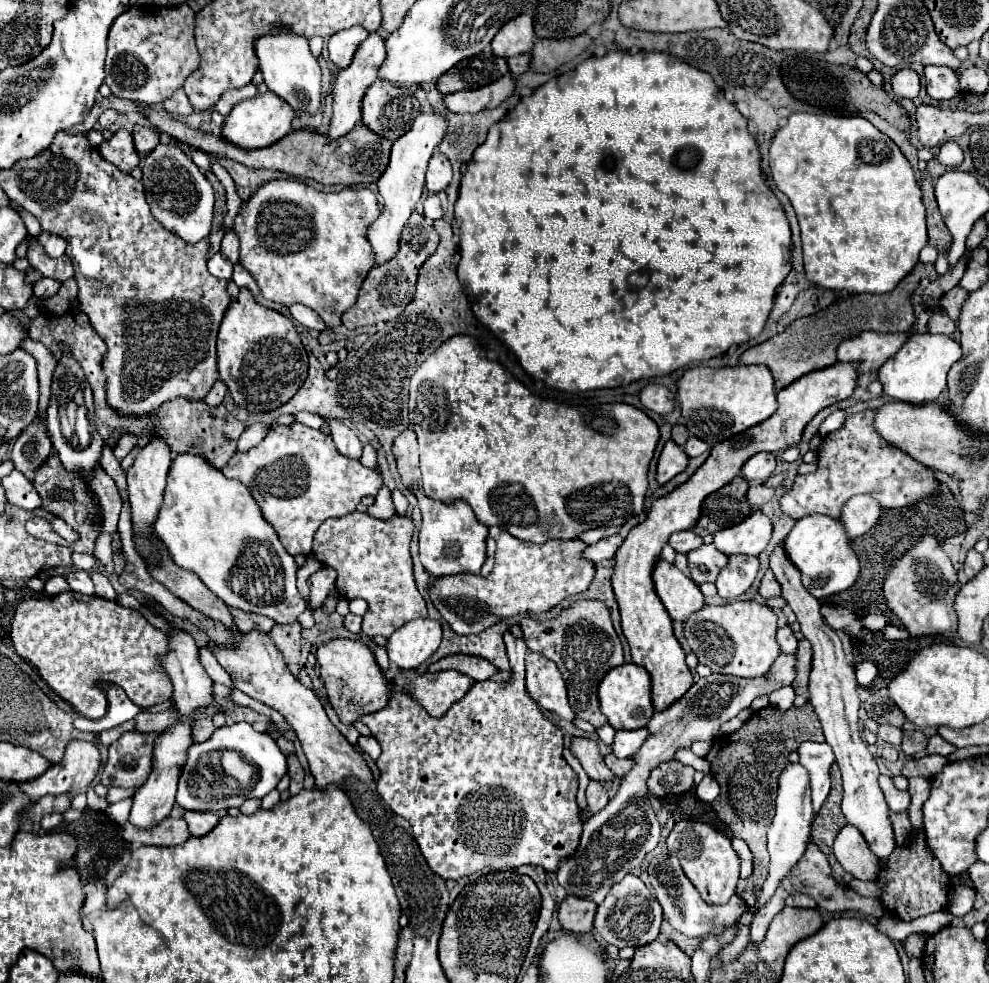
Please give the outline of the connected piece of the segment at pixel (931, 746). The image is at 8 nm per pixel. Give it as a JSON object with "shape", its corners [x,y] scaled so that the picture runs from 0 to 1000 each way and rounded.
{"shape":[[[942,748],[936,762],[938,762],[938,766],[948,766],[948,768],[954,768],[954,770],[967,764],[967,760],[963,756],[959,756],[957,752],[952,752],[950,748]]]}

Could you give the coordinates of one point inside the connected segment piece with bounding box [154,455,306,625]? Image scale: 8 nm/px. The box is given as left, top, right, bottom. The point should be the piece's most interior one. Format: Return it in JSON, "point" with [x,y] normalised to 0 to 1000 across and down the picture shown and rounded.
{"point":[212,534]}

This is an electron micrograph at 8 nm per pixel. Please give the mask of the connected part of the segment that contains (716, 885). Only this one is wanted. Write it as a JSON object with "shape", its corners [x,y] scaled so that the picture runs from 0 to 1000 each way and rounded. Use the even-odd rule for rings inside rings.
{"shape":[[[688,835],[681,839],[679,847],[673,854],[677,870],[688,874],[688,880],[692,888],[698,892],[700,900],[706,904],[708,913],[718,921],[732,921],[736,915],[744,908],[744,898],[746,898],[746,880],[748,874],[742,868],[738,854],[724,843],[720,843],[714,837],[704,837],[704,835]]]}

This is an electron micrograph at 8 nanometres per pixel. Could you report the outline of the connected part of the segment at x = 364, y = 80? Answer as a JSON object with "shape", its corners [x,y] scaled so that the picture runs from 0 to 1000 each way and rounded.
{"shape":[[[374,34],[374,38],[362,48],[362,52],[358,54],[358,60],[354,64],[354,68],[342,72],[338,78],[338,89],[336,89],[336,99],[338,99],[338,107],[336,107],[336,121],[334,121],[334,133],[332,133],[332,141],[344,141],[350,135],[354,135],[360,125],[364,123],[366,115],[364,115],[364,107],[366,107],[366,99],[370,95],[370,91],[380,82],[380,72],[386,66],[386,62],[390,60],[390,50],[388,50],[388,40],[382,34]]]}

